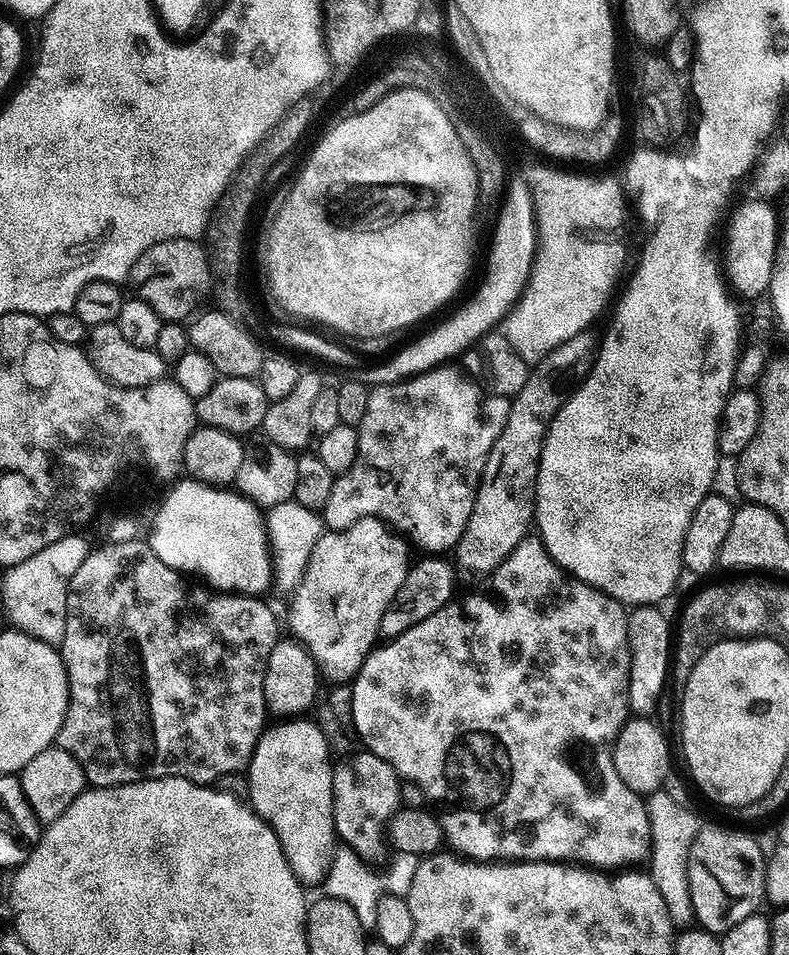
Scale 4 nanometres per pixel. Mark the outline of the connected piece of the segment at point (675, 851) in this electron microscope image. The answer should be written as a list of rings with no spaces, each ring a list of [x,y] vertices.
[[[666,790],[651,793],[645,804],[647,806],[647,820],[649,822],[650,846],[648,873],[654,886],[662,895],[666,903],[667,913],[675,927],[687,927],[694,918],[693,904],[689,892],[688,862],[690,846],[693,839],[700,832],[702,822],[676,799],[672,798]]]

